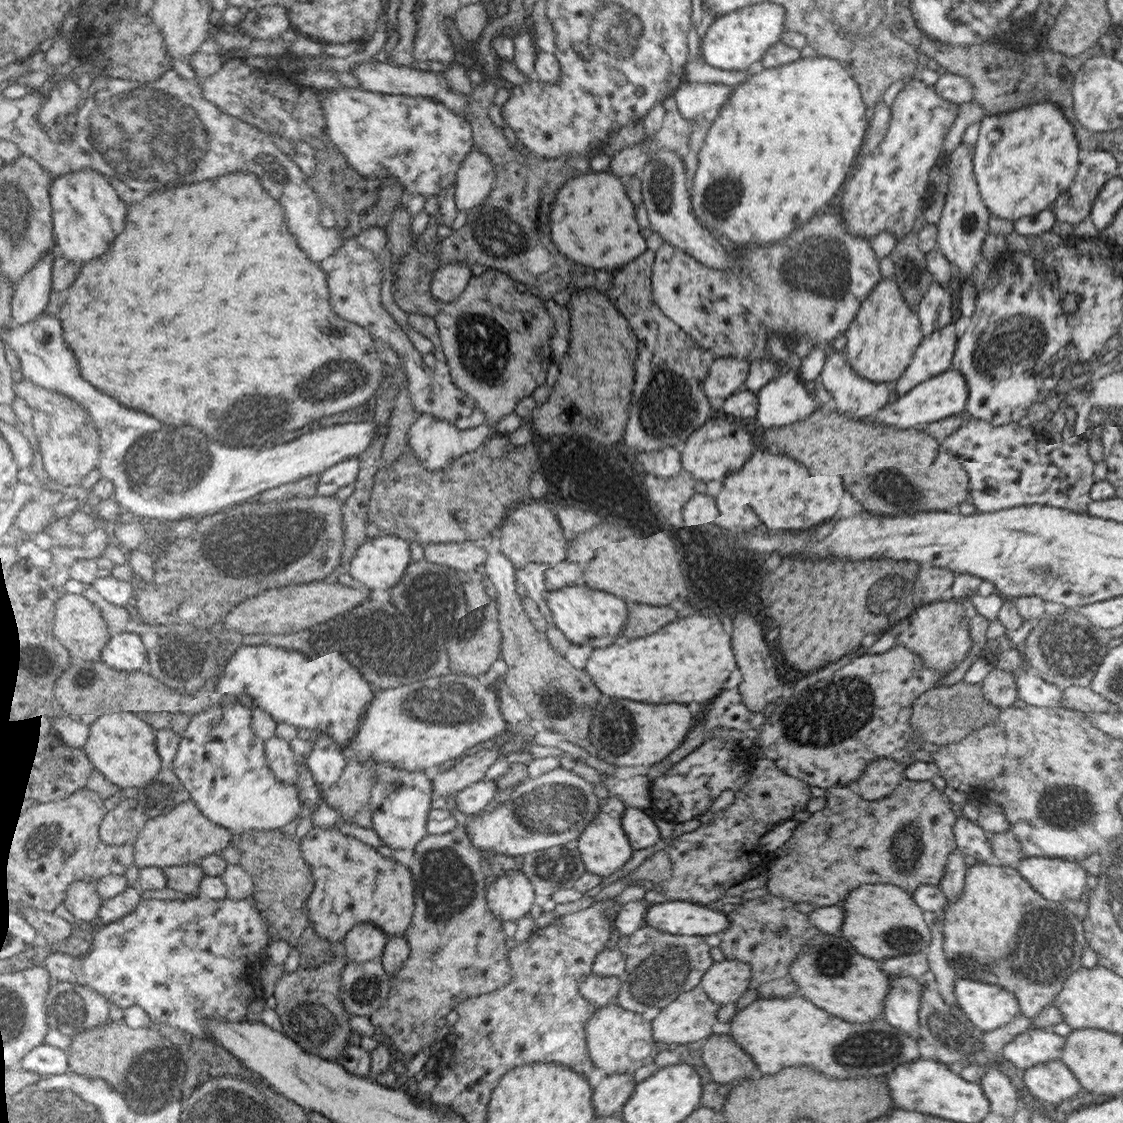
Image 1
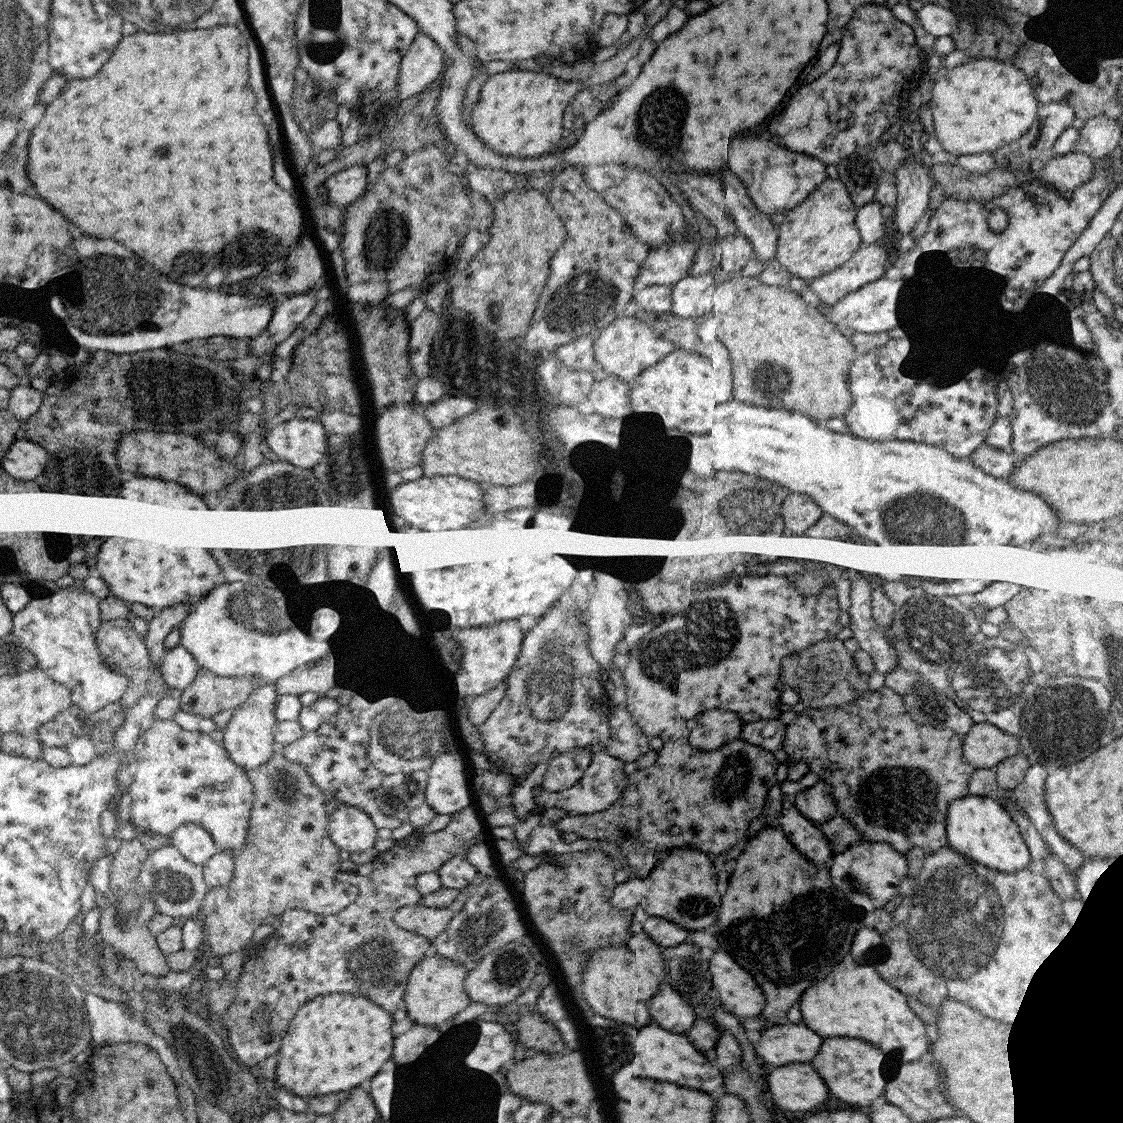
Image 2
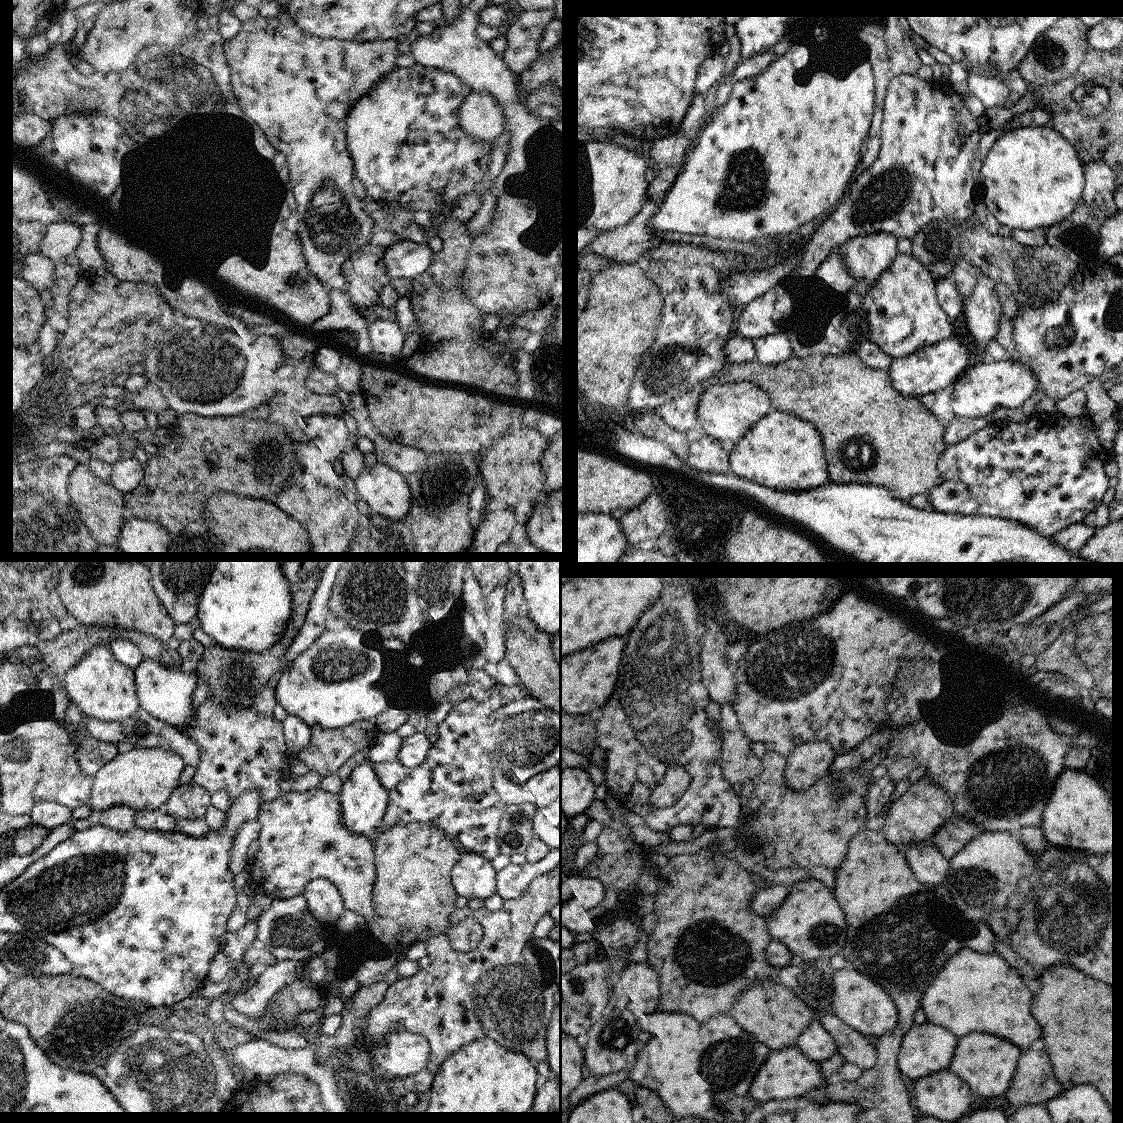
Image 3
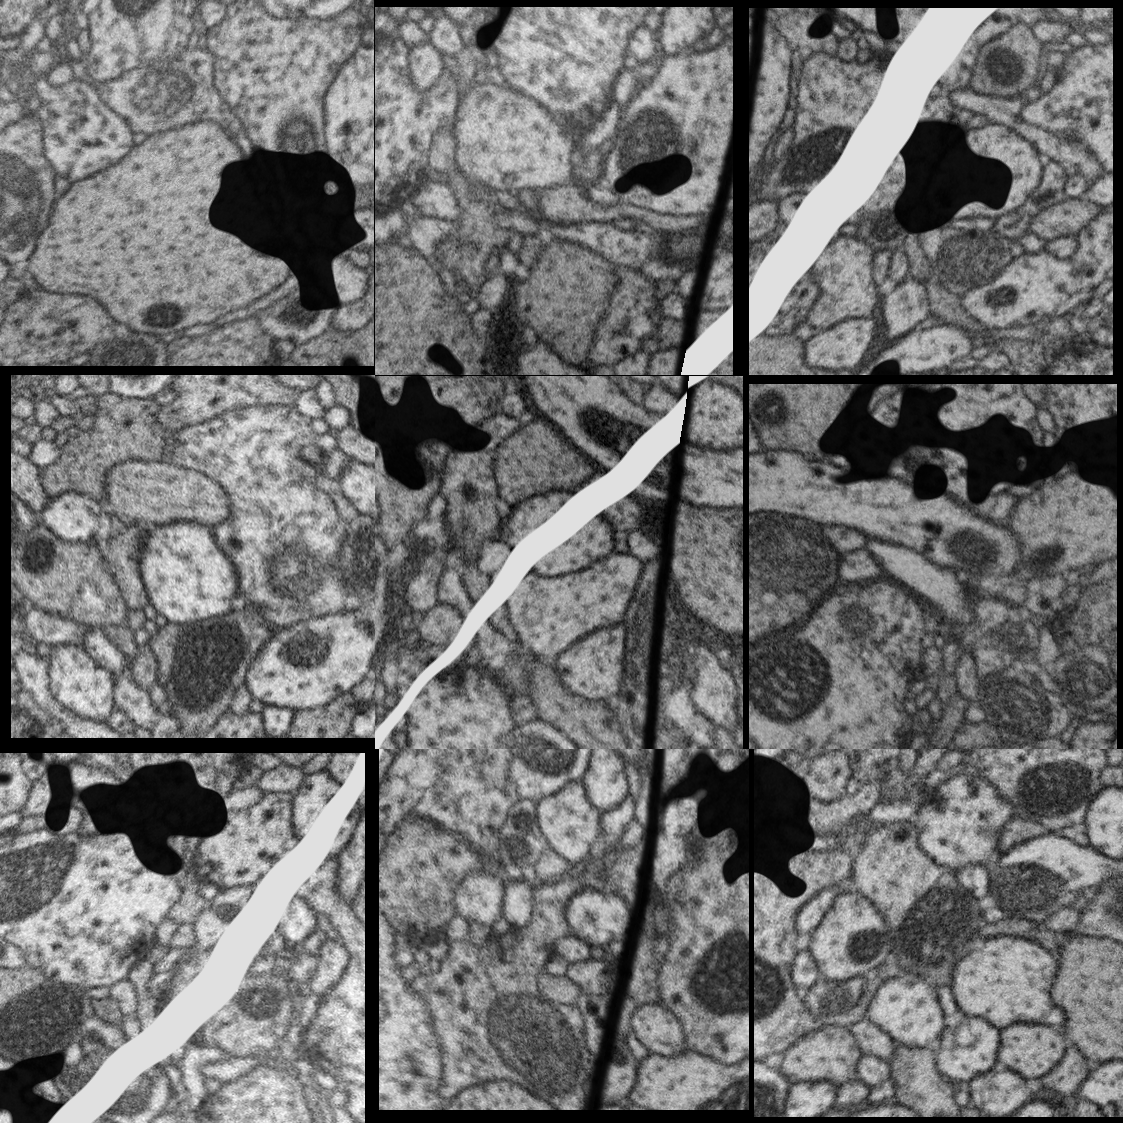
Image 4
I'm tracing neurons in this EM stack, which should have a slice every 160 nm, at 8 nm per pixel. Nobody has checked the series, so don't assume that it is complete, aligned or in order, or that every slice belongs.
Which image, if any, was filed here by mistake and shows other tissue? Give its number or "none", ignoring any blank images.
none

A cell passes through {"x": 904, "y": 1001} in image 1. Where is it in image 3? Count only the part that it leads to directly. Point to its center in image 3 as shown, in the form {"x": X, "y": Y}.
{"x": 815, "y": 1043}

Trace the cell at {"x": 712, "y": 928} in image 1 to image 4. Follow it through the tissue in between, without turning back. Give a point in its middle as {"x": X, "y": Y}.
{"x": 596, "y": 916}

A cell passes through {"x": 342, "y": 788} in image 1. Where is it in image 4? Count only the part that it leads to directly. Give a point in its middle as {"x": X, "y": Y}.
{"x": 319, "y": 730}

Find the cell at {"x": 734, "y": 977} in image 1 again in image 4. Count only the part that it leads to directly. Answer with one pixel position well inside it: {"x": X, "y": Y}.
{"x": 656, "y": 1028}

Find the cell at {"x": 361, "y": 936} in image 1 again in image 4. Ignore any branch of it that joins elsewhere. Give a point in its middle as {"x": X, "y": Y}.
{"x": 298, "y": 921}

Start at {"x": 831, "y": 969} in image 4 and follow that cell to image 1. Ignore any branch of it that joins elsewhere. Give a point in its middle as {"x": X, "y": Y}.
{"x": 884, "y": 923}

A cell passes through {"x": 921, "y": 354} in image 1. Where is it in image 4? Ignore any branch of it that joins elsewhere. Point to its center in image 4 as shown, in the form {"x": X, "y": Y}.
{"x": 842, "y": 346}

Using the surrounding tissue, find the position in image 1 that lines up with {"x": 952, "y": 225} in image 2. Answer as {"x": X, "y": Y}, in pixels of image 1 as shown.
{"x": 1010, "y": 301}

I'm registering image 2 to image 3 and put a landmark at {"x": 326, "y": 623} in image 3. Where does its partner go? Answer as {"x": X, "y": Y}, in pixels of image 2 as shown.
{"x": 226, "y": 579}

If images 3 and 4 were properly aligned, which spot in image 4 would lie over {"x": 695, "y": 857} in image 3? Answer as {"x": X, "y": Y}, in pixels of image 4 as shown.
{"x": 709, "y": 864}

